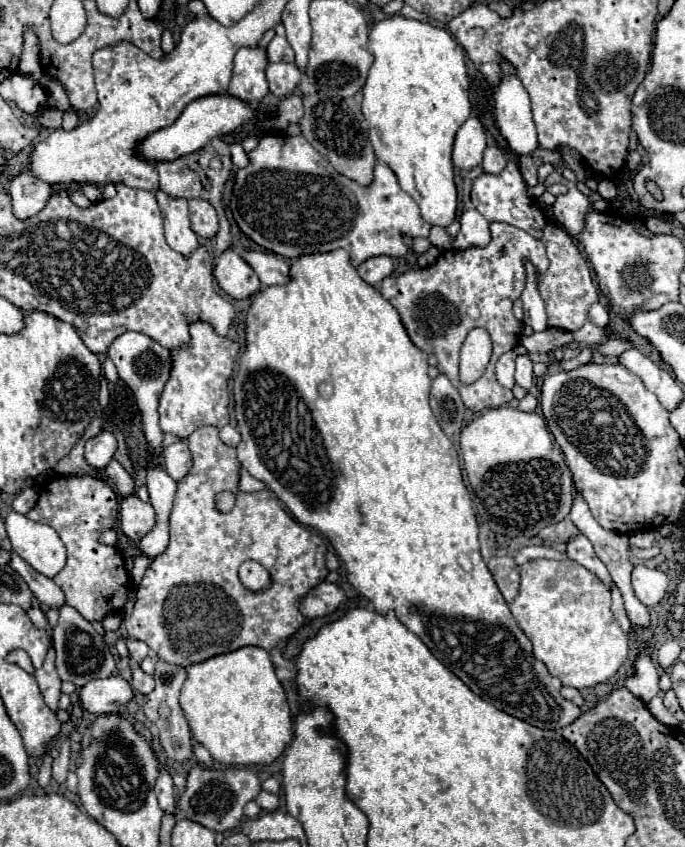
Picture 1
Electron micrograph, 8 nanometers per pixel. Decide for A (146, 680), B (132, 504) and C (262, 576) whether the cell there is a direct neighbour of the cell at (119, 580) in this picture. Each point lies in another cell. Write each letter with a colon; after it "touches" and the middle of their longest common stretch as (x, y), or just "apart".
A: apart
B: touches (119, 510)
C: apart

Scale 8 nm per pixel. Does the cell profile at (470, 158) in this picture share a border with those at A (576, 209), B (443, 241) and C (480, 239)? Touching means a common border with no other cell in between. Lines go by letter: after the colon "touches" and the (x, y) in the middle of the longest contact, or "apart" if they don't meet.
A: apart
B: apart
C: apart

